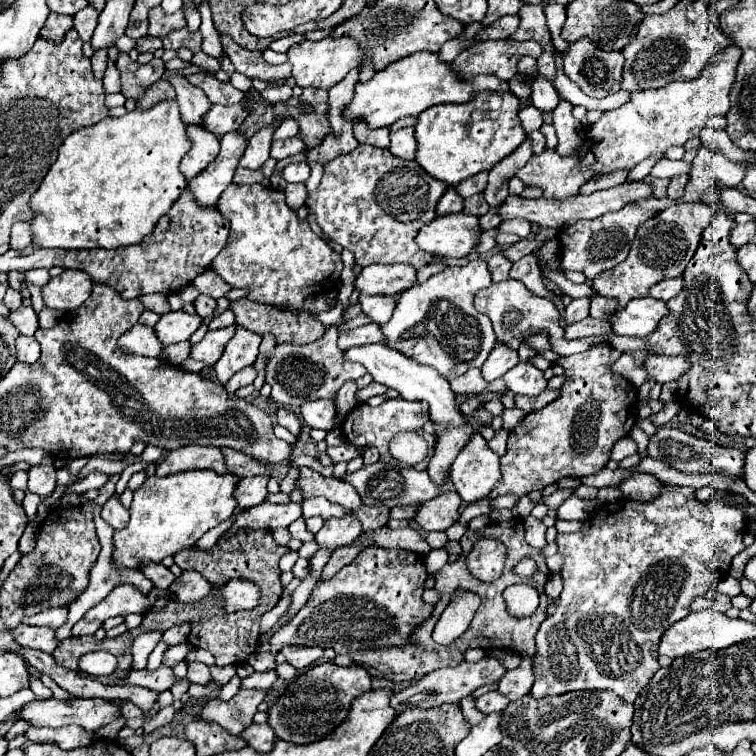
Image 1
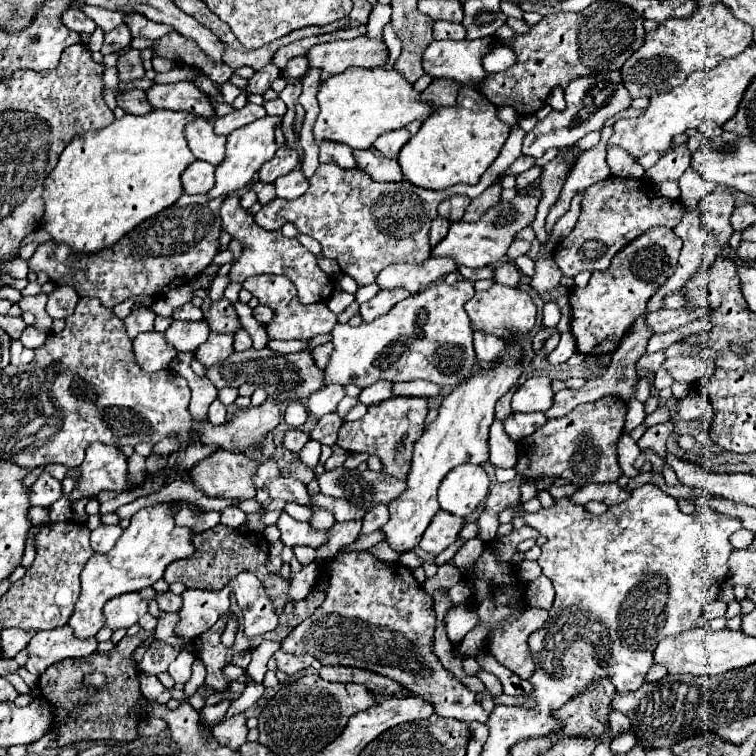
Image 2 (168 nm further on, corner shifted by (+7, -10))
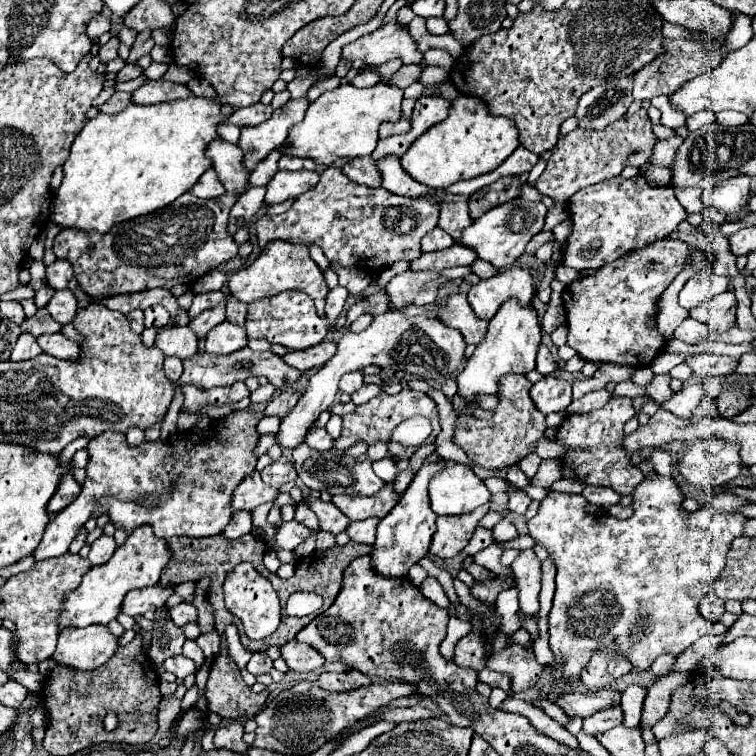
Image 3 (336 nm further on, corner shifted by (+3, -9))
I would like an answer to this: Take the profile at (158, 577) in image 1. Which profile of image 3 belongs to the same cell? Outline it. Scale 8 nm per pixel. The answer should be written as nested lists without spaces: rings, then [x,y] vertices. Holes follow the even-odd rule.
[[[181,603],[177,607],[171,607],[169,615],[177,627],[183,627],[187,623],[197,623],[197,609],[191,603]]]

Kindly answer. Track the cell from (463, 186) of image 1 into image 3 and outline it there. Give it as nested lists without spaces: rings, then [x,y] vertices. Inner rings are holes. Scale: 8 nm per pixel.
[[[447,195],[445,201],[441,203],[439,227],[445,233],[449,233],[455,243],[461,239],[463,229],[471,225],[467,201],[469,201],[469,197],[465,197],[465,195]]]

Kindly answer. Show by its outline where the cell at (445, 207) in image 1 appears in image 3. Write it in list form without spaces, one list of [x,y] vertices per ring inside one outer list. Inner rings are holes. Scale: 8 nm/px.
[[[439,227],[429,231],[421,239],[421,251],[423,253],[431,253],[431,251],[437,251],[437,249],[447,249],[449,245],[453,245],[453,239],[443,229],[439,229]]]

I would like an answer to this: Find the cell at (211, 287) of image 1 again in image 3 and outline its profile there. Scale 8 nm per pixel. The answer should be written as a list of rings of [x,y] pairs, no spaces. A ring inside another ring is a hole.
[[[229,297],[229,309],[227,309],[227,319],[231,323],[237,323],[237,325],[243,325],[245,323],[245,315],[247,315],[247,305],[241,305],[237,301],[233,301]]]

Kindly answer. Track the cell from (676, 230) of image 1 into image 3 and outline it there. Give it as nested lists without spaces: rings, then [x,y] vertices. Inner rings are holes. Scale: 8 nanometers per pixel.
[[[661,239],[653,245],[647,245],[643,251],[627,253],[625,257],[603,265],[595,275],[581,277],[565,287],[563,291],[563,307],[567,313],[567,345],[573,347],[581,359],[593,363],[619,363],[629,367],[649,367],[653,359],[661,353],[665,345],[665,337],[657,331],[657,327],[649,325],[655,315],[655,301],[665,291],[665,287],[691,263],[691,251],[685,241]]]

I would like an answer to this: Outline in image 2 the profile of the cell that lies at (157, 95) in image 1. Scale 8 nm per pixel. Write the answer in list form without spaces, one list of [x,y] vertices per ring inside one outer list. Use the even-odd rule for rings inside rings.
[[[127,90],[121,98],[117,98],[117,104],[127,112],[127,114],[149,114],[151,110],[155,110],[149,100],[147,100],[147,92],[145,90]]]

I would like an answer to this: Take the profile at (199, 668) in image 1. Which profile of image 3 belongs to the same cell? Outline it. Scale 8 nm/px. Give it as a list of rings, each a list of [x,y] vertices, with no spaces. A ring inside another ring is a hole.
[[[183,655],[169,657],[169,659],[163,663],[163,667],[165,667],[167,671],[175,673],[175,675],[177,675],[177,679],[185,679],[189,673],[193,673],[193,671],[195,671],[195,663],[193,663],[191,659],[183,657]]]

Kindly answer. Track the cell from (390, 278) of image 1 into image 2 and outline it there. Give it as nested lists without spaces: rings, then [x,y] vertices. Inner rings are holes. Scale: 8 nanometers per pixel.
[[[429,258],[429,262],[423,262],[421,266],[389,266],[379,272],[375,284],[381,290],[405,288],[411,294],[417,294],[453,270],[457,270],[457,266],[451,258]]]

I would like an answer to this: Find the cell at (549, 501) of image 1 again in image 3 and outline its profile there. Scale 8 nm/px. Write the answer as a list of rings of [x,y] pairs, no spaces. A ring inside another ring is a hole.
[[[585,487],[583,493],[581,493],[587,503],[591,505],[597,505],[597,507],[611,507],[615,505],[621,497],[617,497],[617,493],[613,493],[613,489],[603,489],[603,487]]]

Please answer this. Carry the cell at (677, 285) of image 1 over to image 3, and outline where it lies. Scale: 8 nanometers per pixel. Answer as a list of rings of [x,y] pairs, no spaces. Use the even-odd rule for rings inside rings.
[[[701,273],[691,277],[679,293],[679,305],[689,309],[697,309],[707,299],[729,289],[729,277],[719,277],[715,273]]]

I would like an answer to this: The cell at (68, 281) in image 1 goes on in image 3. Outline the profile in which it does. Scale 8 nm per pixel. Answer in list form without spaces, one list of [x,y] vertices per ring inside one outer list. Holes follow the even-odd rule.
[[[55,291],[55,295],[47,303],[47,311],[57,323],[71,323],[77,313],[77,299],[69,291]]]

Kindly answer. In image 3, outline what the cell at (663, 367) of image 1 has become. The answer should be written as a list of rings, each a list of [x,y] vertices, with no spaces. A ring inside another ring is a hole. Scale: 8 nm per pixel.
[[[703,353],[703,355],[695,355],[691,359],[687,359],[689,367],[693,369],[695,375],[699,375],[699,379],[707,379],[707,377],[725,377],[731,375],[737,365],[739,359],[735,357],[727,357],[727,355],[713,355],[713,353]]]

